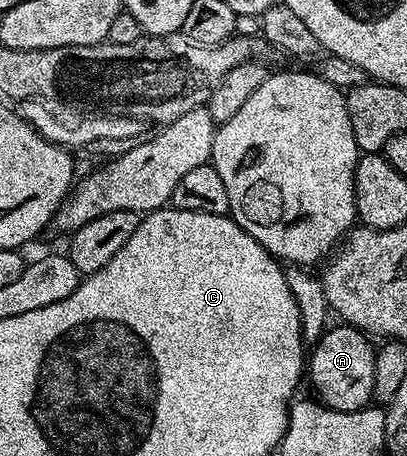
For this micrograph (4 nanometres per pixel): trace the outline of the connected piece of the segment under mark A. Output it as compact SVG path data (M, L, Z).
M329 327L316 341L306 360L306 376L312 379L315 399L321 404L338 411L356 412L369 407L372 400L376 348L357 328L339 327Z

